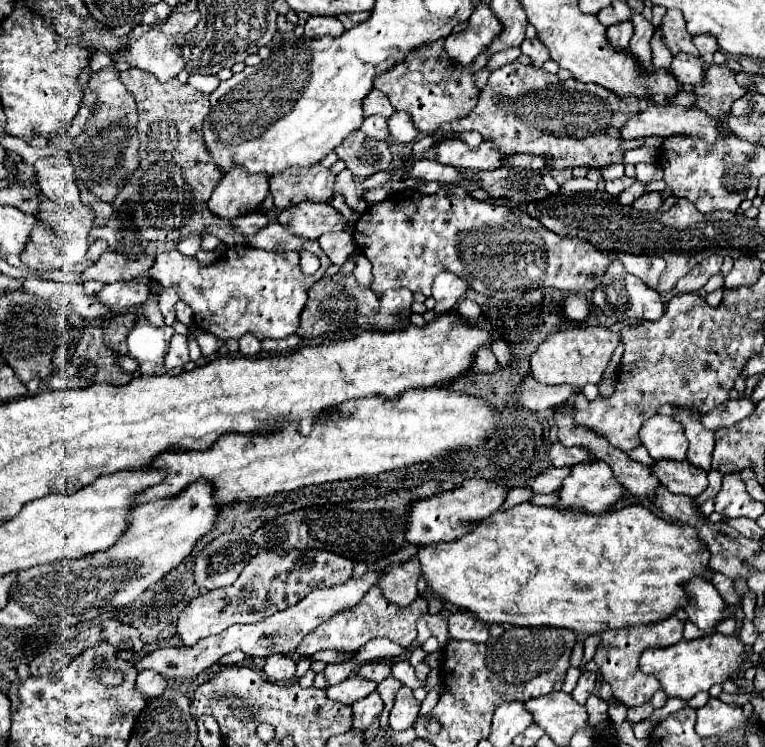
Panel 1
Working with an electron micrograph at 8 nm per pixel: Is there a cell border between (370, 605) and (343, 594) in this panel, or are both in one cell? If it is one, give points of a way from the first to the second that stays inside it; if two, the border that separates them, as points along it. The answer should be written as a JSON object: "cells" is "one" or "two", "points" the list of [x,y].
{"cells":"two","points":[[307,635],[316,630],[317,626],[328,622],[329,618],[356,609],[357,604],[361,602],[365,594],[368,594],[373,586],[378,585]]}

